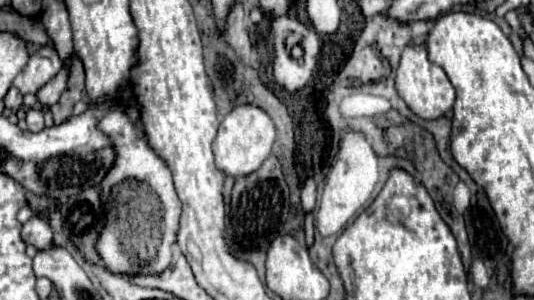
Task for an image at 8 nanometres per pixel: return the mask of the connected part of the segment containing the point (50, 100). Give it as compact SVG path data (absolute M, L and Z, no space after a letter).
M64 64L62 70L60 70L48 84L44 84L44 86L36 92L40 104L42 104L42 106L52 106L52 104L56 104L58 98L60 98L60 94L62 94L62 90L66 88L66 80L68 80L68 64Z

